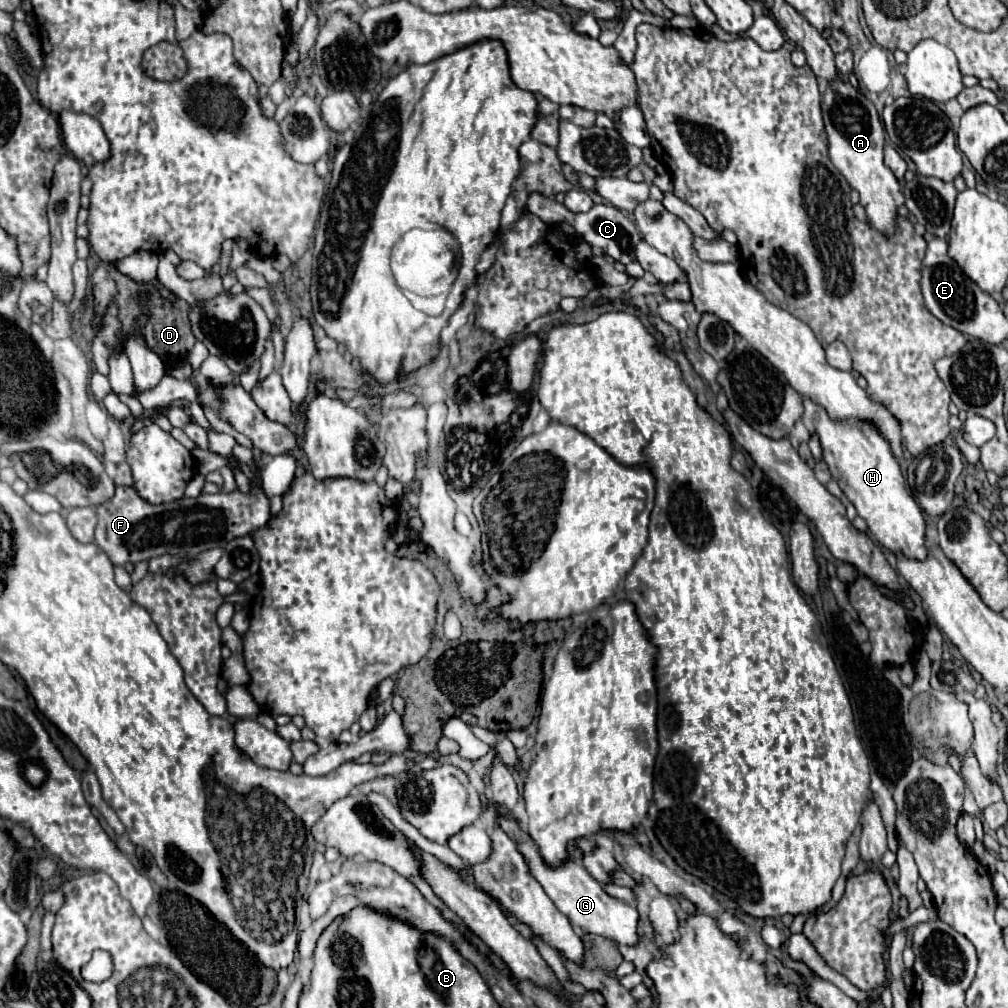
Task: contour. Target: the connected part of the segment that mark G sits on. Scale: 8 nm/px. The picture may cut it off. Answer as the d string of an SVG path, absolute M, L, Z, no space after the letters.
M502 816L502 828L510 834L510 838L514 838L518 842L518 850L522 850L524 858L530 862L530 872L532 876L542 884L542 888L546 890L548 898L556 904L556 908L574 924L578 926L582 932L590 932L590 934L598 934L604 938L610 938L618 944L626 944L626 946L636 946L640 942L638 936L638 920L640 914L634 906L620 902L618 898L612 898L604 892L604 888L590 878L590 874L586 872L586 868L576 862L576 860L568 860L558 868L550 868L542 862L542 856L538 854L538 848L534 846L534 842L530 842L530 836L526 830L522 830L522 826L516 820L510 820L506 816Z

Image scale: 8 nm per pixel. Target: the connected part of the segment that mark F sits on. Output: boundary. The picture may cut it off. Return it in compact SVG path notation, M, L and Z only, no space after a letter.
M256 470L256 486L252 494L246 496L238 490L230 494L200 494L198 498L180 498L166 504L150 504L142 500L134 488L116 486L116 494L96 506L98 526L96 544L106 552L114 566L124 566L126 562L150 560L162 554L200 554L210 548L220 548L226 542L246 536L270 522L270 500L262 490L262 480Z

